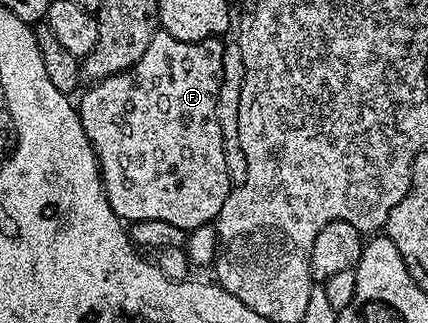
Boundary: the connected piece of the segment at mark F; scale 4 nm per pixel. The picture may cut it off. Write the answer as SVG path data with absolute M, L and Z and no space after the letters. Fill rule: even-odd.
M158 31L154 39L150 39L150 47L146 47L146 55L134 63L126 71L118 75L108 77L104 81L97 81L91 87L83 90L84 98L78 101L80 122L90 139L93 151L96 152L96 160L100 162L100 178L104 184L104 194L110 203L110 207L125 223L133 221L145 221L146 219L162 219L162 223L174 223L174 227L191 231L199 227L215 222L222 211L222 203L226 203L230 182L228 168L226 167L226 155L224 154L224 140L222 139L222 127L218 123L218 91L220 90L220 76L222 75L222 55L225 42L220 39L207 41L183 41L174 39L174 35Z

